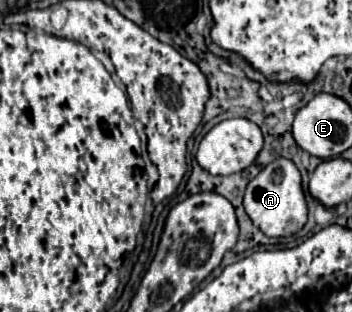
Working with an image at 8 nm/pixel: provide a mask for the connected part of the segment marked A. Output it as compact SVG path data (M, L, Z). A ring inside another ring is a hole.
M277 158L265 166L249 184L243 196L243 206L253 224L271 238L283 238L297 234L307 222L307 204L301 188L301 174L297 166L287 158Z

